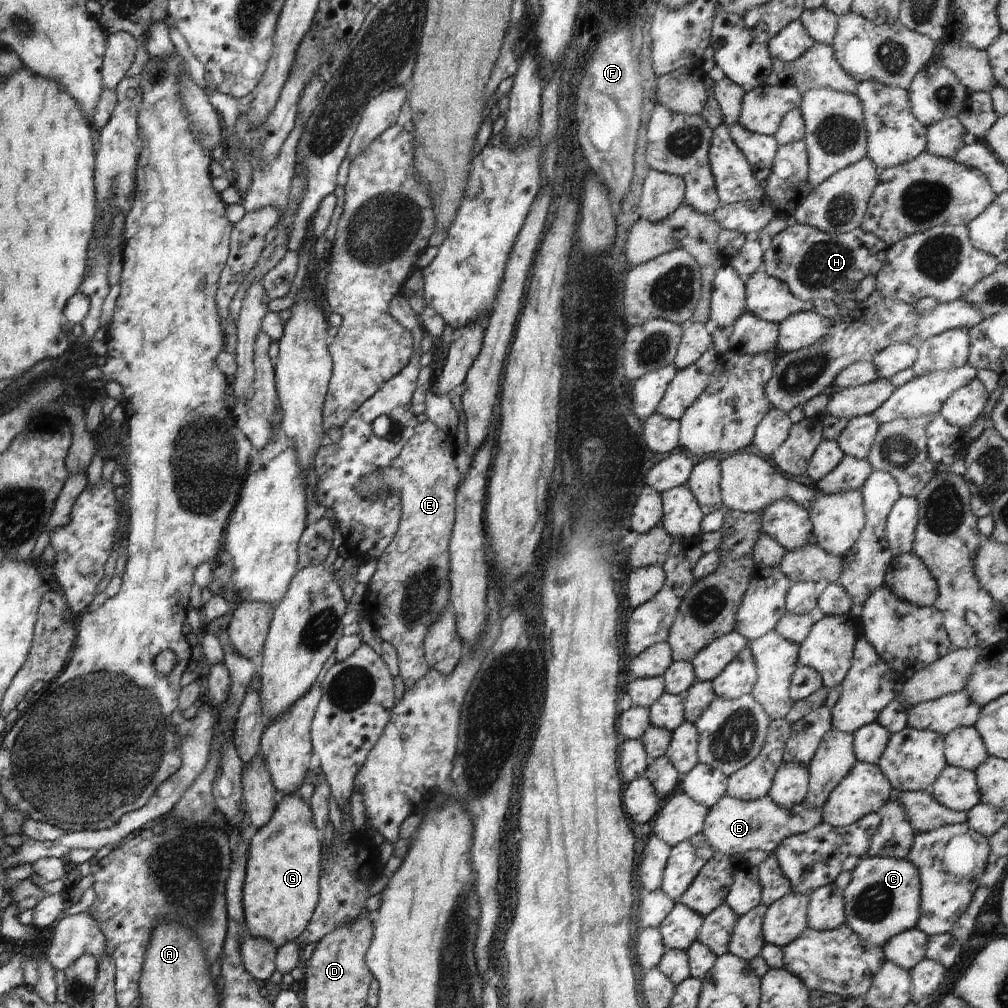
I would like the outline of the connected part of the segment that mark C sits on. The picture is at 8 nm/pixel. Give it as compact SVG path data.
M864 856L851 872L843 903L847 925L863 941L881 949L892 936L917 928L921 904L918 870L908 859Z

